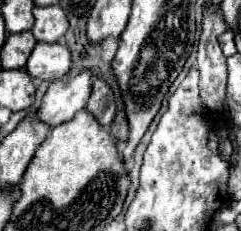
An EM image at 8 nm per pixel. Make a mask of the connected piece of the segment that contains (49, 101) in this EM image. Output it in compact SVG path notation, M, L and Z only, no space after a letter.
M82 70L78 76L68 80L52 82L36 112L38 120L50 124L50 128L56 128L56 124L72 120L76 112L84 110L90 90L92 90L90 70Z

